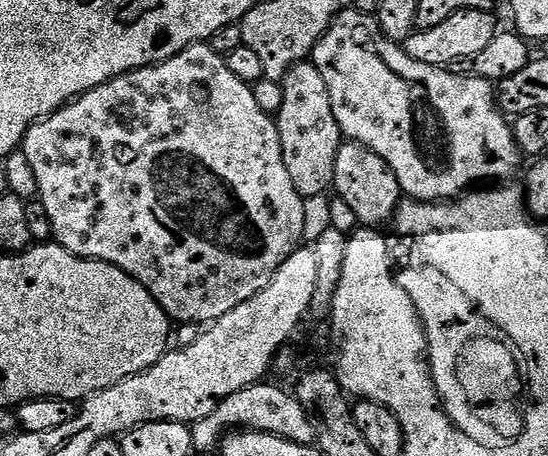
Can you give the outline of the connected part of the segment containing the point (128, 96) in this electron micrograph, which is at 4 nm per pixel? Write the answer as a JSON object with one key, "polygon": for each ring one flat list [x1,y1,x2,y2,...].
{"polygon":[[197,42,195,46,184,48,184,52,180,52,176,56,164,60,158,66,145,66,139,70,128,72,124,76,109,78,104,84,100,84,100,88,92,88,87,94,82,94,78,98,75,98,67,106,61,106,57,112,39,120,29,130,25,140,22,141,20,153,28,156,33,170,36,171,38,198,44,204,44,212,48,212,48,220,52,220,53,241,76,256,90,258,93,262,107,262,109,266,120,268,125,274,136,279,153,296,156,304,160,304,160,308,166,314,167,318,178,324,209,324,217,322,220,316,232,312,232,308,240,308,240,304,252,300,252,296,256,296,256,292,260,292,269,284,274,273,280,268,280,264,284,264,284,260,288,260,291,252,299,249,300,243,303,241,301,238,302,233,306,230,307,203,300,196,300,192,296,192,296,187,292,185,292,180,288,177,288,168,284,165,284,152,280,152,280,132,278,131,277,121,271,115,263,112,260,104,256,104,256,96,254,95,253,89,244,80,236,80,236,75,233,74,232,68,228,68,225,57,217,54,214,51,213,45,207,44,206,42]]}

